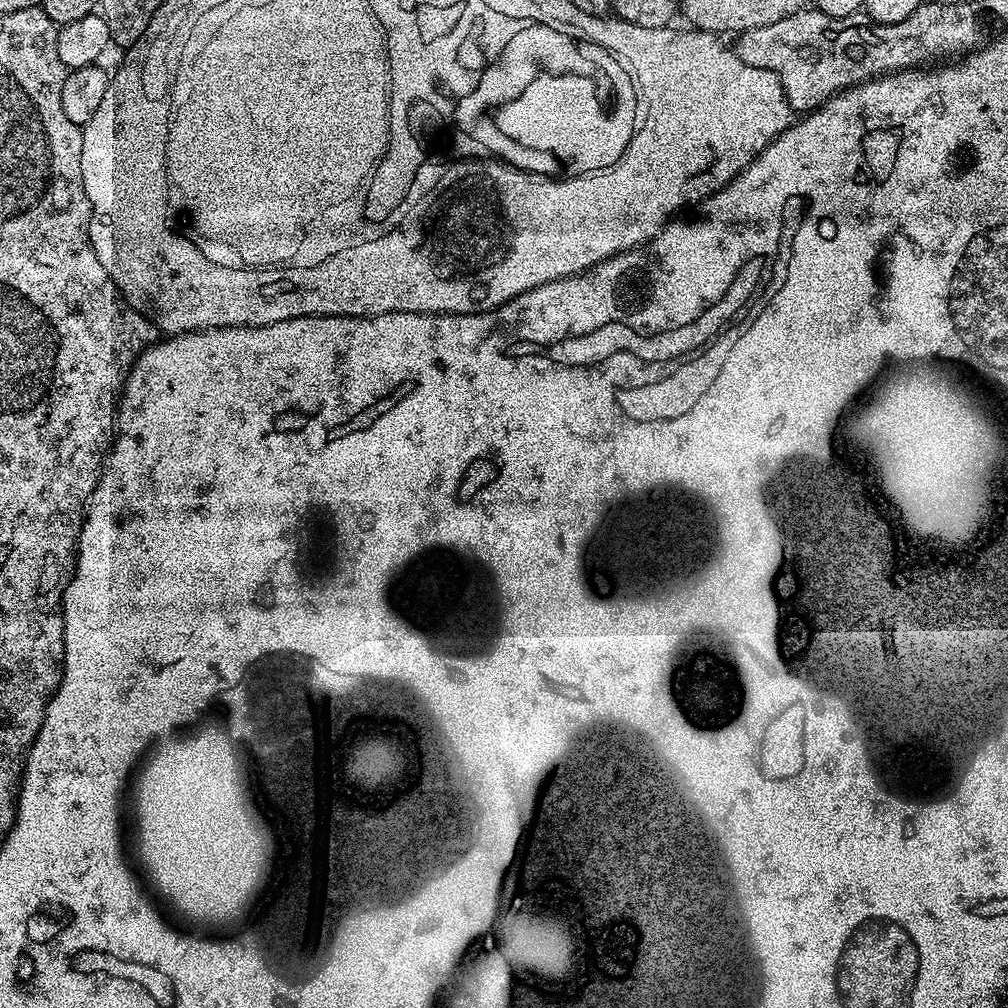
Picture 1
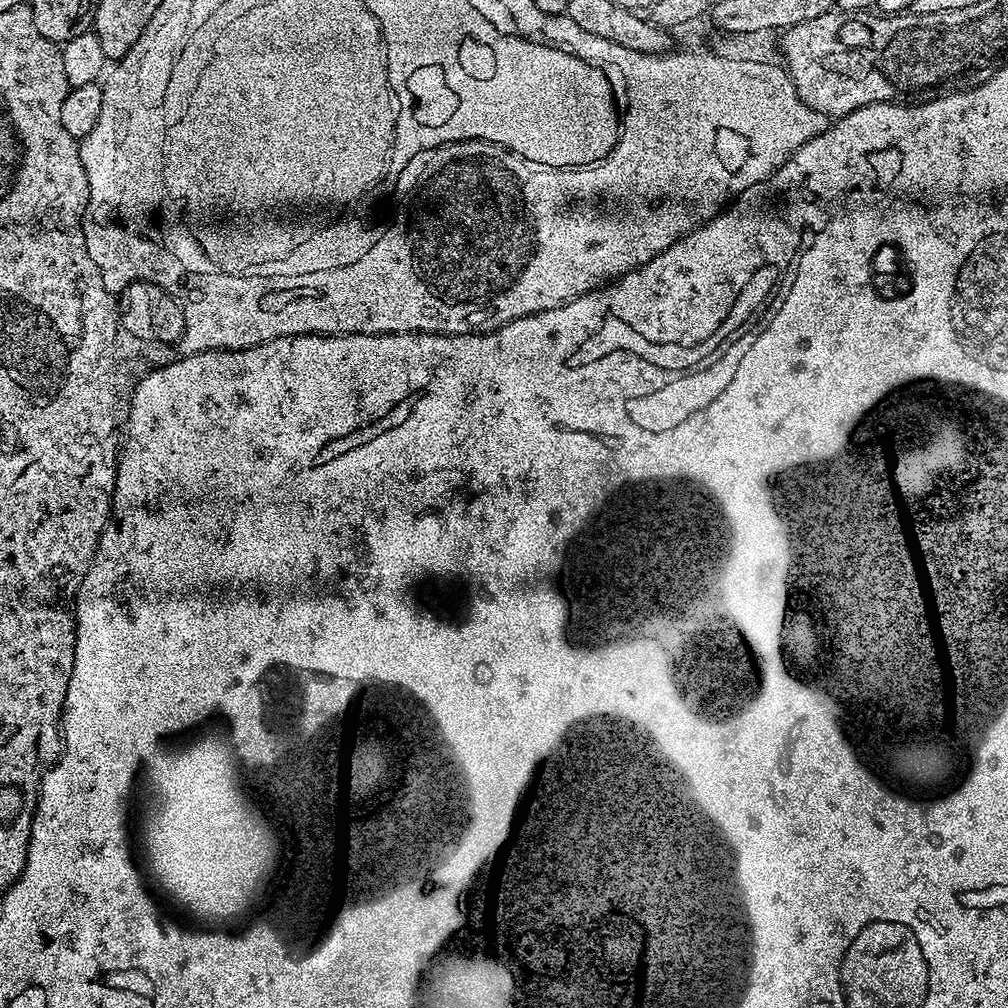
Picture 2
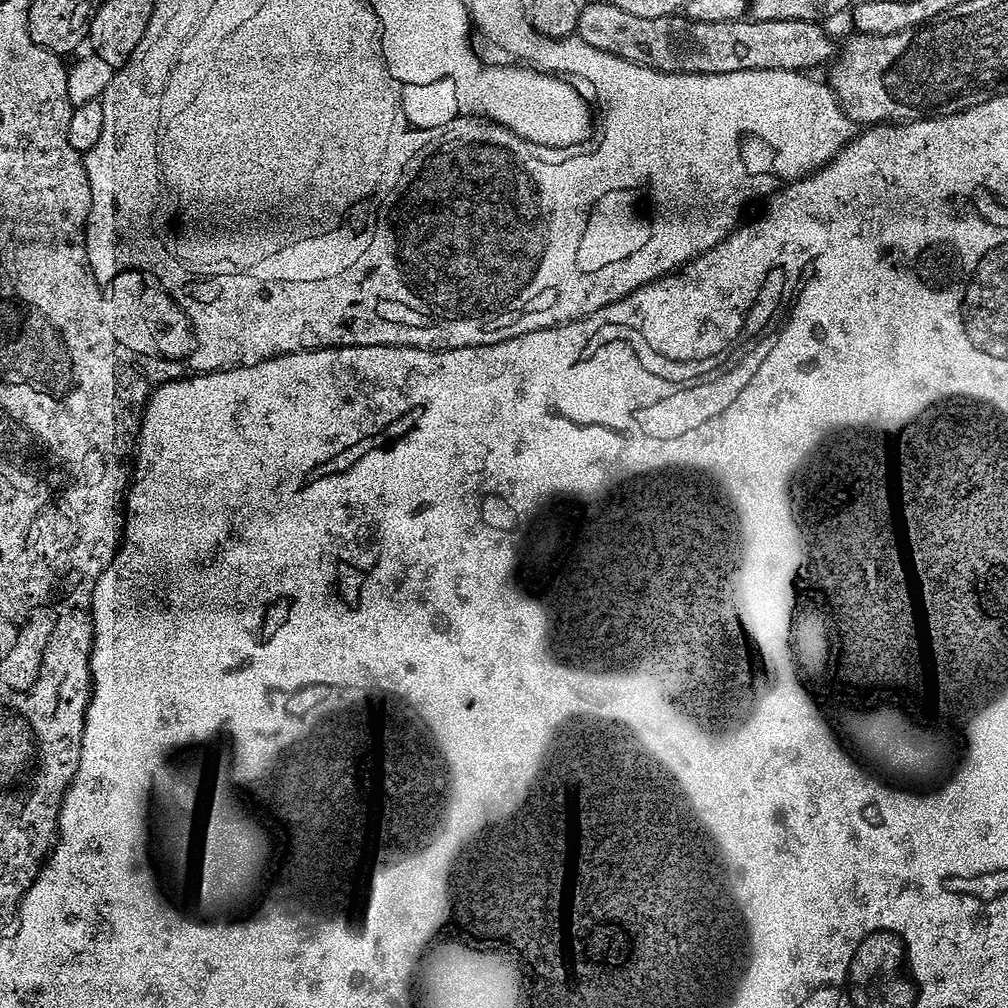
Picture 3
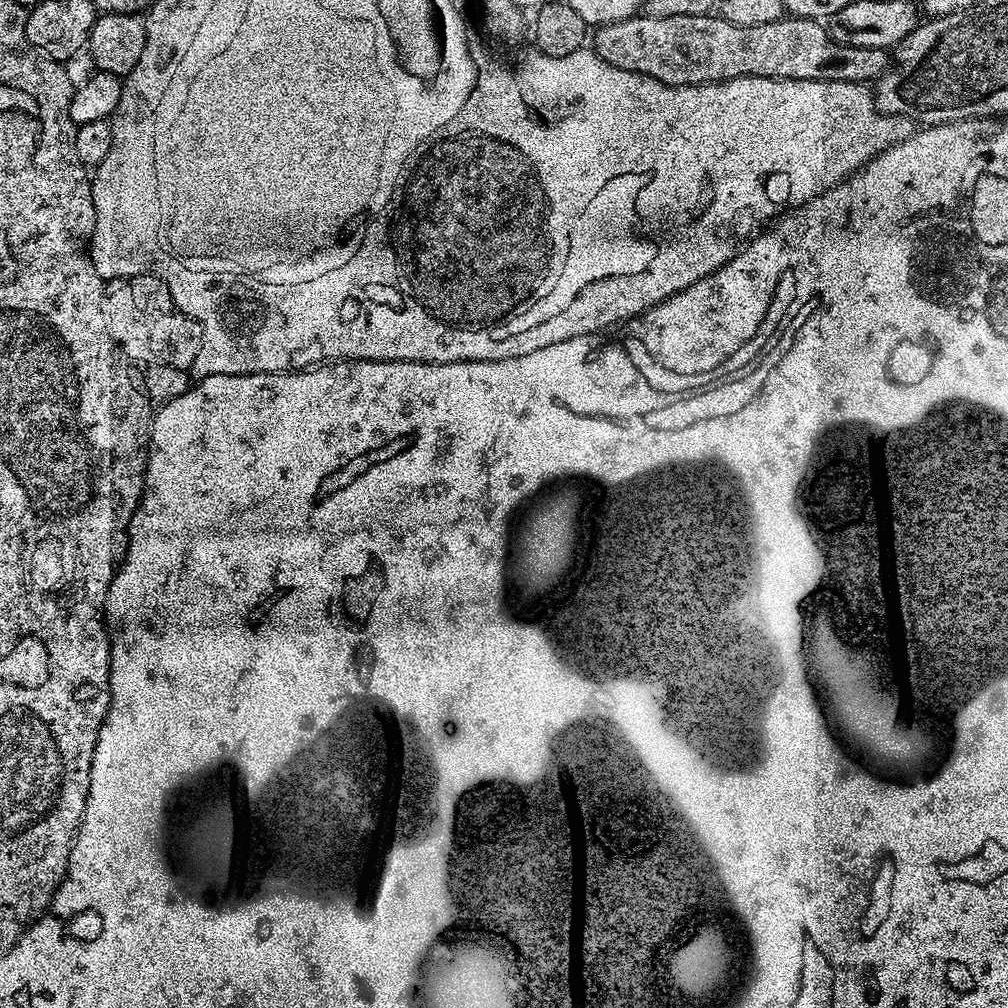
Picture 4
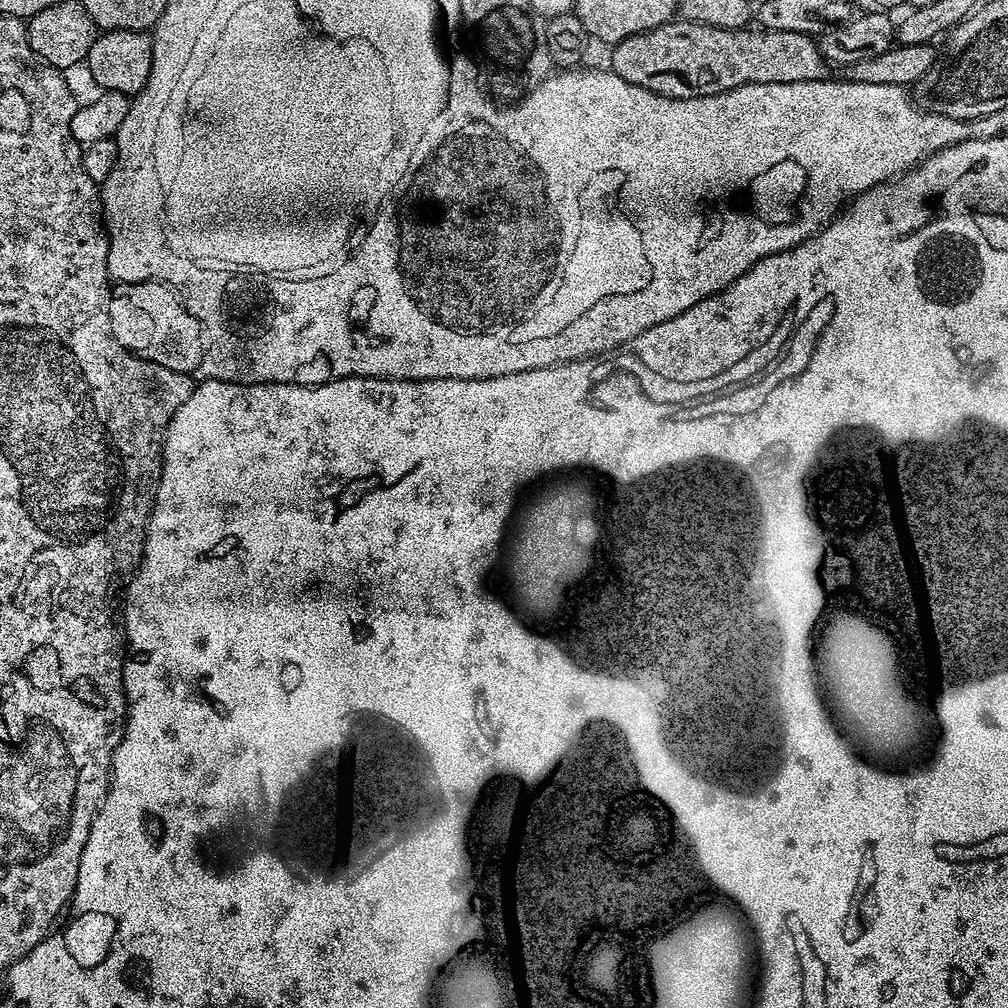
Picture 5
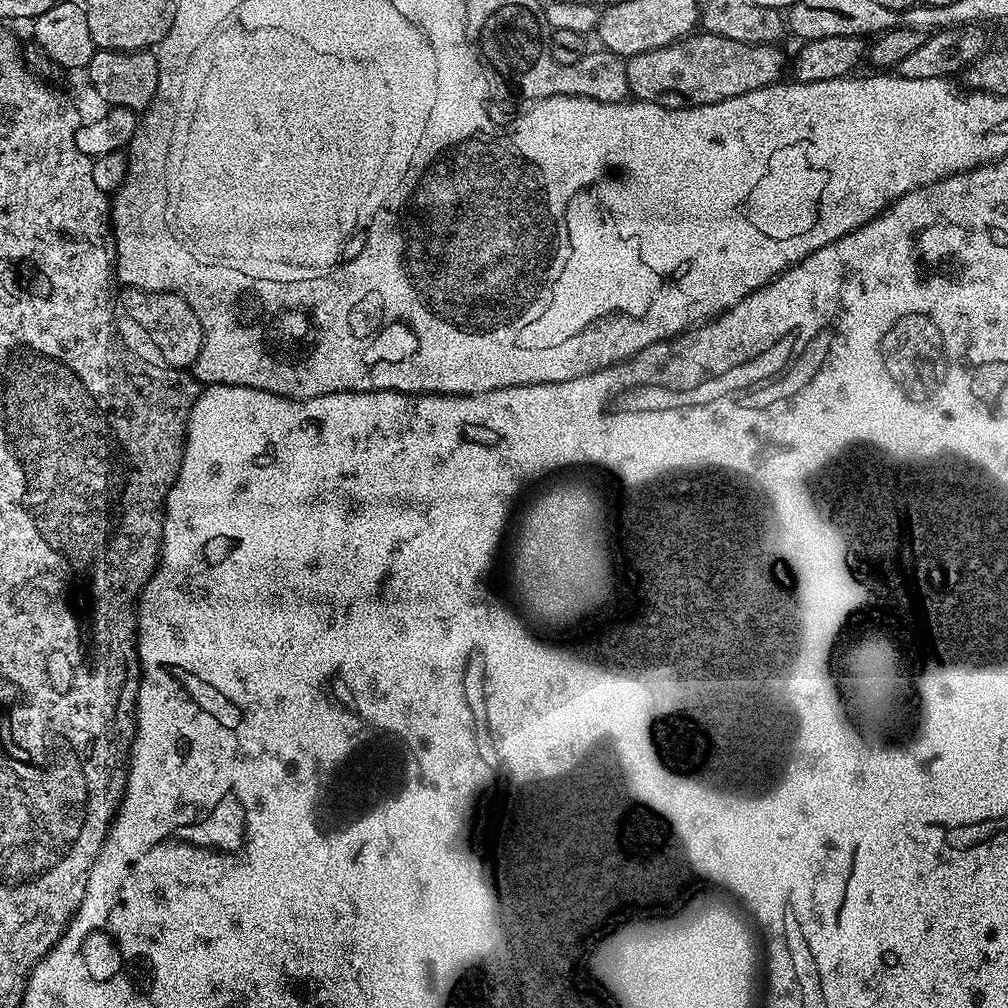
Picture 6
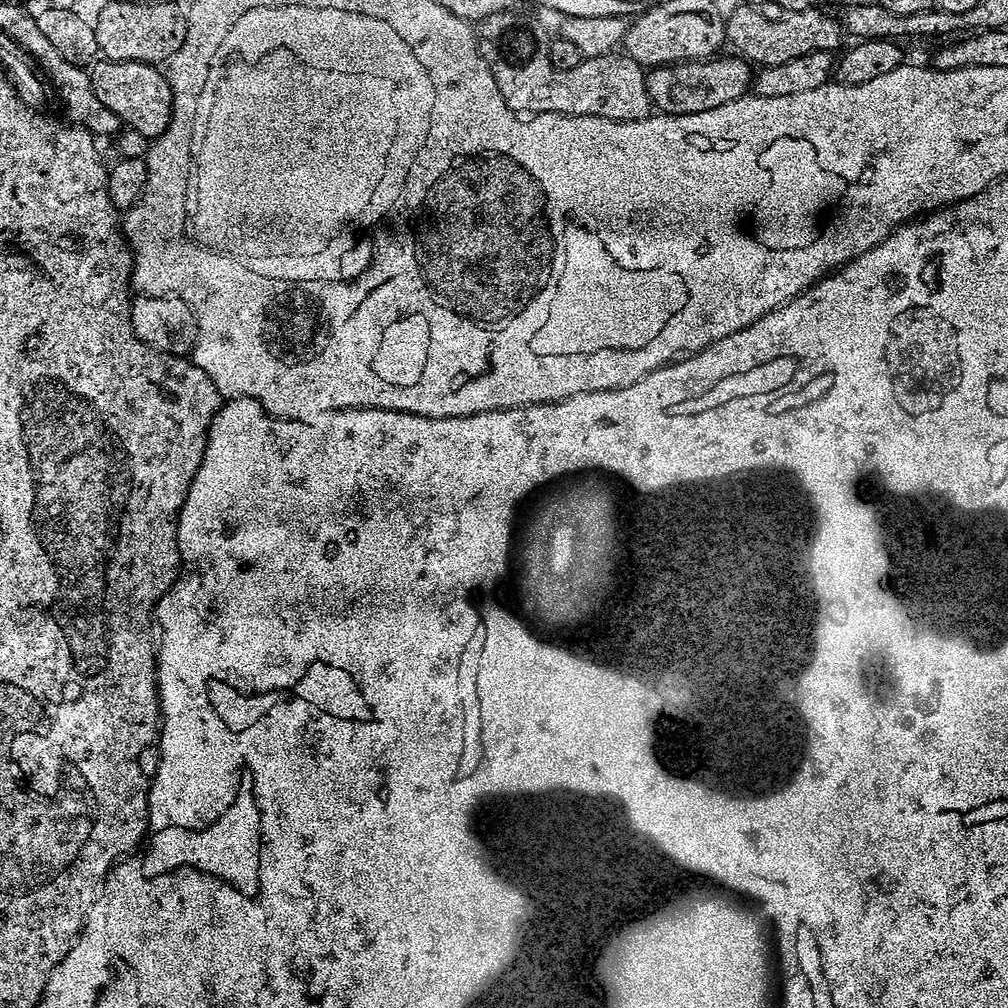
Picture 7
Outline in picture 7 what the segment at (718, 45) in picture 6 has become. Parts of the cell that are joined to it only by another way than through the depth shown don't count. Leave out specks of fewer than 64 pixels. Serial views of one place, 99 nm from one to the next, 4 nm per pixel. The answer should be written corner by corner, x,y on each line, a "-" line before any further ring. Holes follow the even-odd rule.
717,54
706,60
684,60
681,64
661,64
651,69
645,80
653,109
670,116
698,114
749,95
754,84
753,65
739,54
724,55

